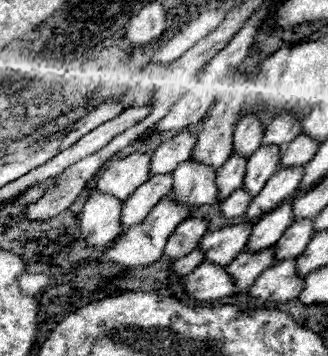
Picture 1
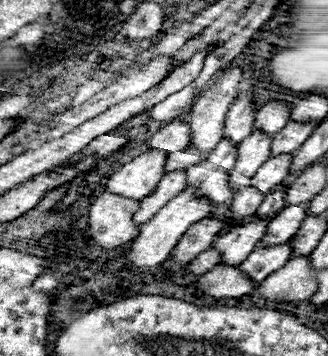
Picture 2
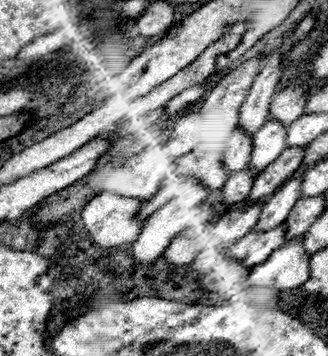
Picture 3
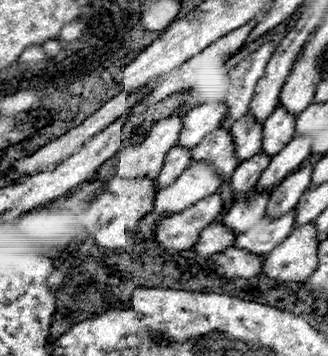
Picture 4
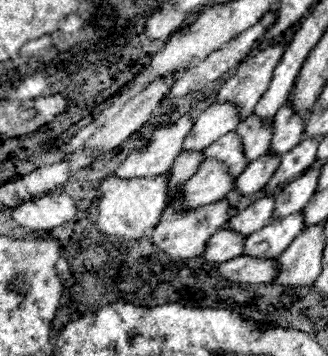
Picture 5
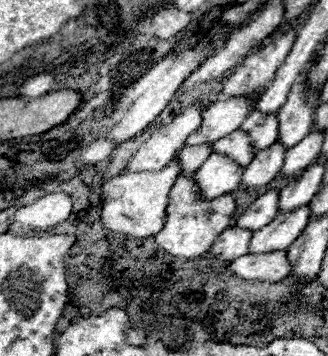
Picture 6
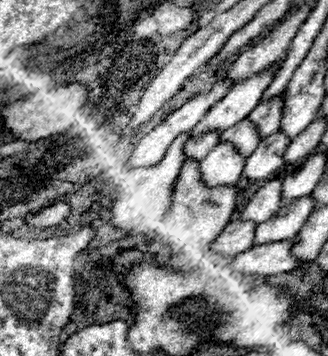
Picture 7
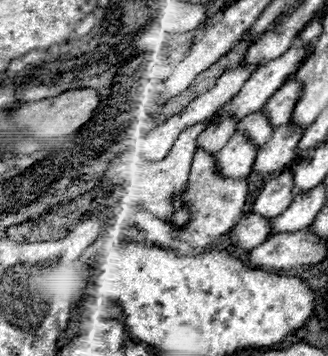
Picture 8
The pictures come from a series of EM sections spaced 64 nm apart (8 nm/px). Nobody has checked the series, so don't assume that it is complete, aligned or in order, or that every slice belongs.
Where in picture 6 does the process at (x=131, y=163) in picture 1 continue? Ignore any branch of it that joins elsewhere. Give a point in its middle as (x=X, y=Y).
(x=167, y=142)

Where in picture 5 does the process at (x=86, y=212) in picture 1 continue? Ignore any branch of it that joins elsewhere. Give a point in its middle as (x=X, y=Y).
(x=131, y=208)

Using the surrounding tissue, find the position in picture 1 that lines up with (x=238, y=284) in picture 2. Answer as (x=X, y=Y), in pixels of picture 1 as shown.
(x=232, y=281)

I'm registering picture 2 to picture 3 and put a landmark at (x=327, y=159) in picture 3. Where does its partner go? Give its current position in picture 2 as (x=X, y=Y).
(x=319, y=160)

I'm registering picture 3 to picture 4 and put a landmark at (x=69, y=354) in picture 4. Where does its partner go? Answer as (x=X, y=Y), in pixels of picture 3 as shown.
(x=71, y=349)

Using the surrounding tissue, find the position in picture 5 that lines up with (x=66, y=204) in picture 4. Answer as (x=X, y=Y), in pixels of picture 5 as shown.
(x=65, y=194)

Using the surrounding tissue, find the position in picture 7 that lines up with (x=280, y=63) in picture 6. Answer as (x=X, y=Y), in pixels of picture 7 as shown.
(x=276, y=59)

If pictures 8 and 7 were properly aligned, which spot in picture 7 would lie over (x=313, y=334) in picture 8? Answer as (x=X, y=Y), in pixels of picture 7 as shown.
(x=308, y=337)

